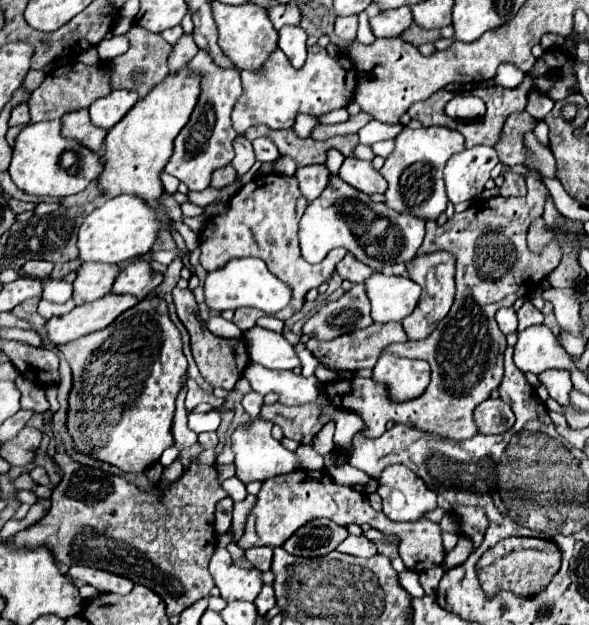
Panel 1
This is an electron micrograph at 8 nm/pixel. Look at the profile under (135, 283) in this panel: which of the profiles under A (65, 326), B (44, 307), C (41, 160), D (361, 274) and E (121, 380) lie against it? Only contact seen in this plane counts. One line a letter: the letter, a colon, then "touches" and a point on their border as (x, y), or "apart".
A: touches (125, 294)
B: apart
C: apart
D: apart
E: touches (146, 296)

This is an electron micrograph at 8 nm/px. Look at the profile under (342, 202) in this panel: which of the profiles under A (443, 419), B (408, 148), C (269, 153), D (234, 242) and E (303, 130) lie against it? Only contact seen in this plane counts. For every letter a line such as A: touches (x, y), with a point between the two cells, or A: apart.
A: touches (422, 240)
B: touches (404, 212)
C: apart
D: touches (300, 248)
E: apart

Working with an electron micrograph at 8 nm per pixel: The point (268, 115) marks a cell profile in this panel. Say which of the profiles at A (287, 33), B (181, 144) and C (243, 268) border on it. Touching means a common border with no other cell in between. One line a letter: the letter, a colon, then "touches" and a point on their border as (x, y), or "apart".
A: touches (289, 59)
B: touches (235, 103)
C: apart

